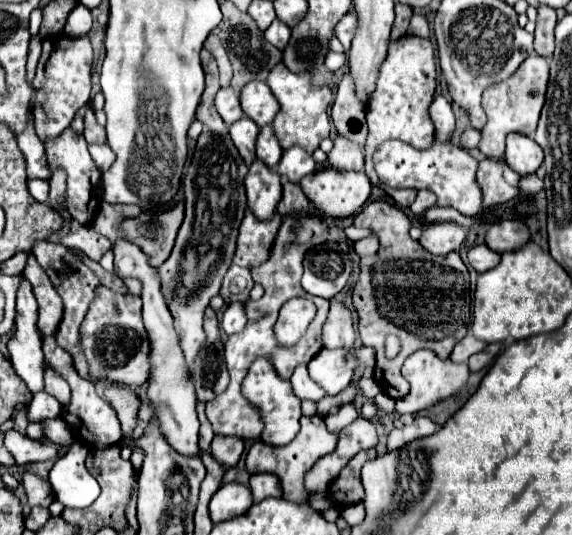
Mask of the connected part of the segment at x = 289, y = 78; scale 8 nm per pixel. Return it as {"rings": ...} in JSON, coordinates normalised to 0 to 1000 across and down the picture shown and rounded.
{"rings":[[[488,116],[488,123],[481,123],[481,131],[474,131],[467,157],[491,194],[491,206],[477,224],[477,239],[488,258],[488,269],[498,280],[516,269],[533,277],[537,284],[554,280],[561,262],[572,258],[575,243],[579,243],[579,228],[575,228],[575,213],[572,213],[579,187],[582,187],[579,164],[575,161],[547,164],[544,146],[537,146],[537,138],[512,138],[509,131],[502,131],[502,123],[495,116]]]}

